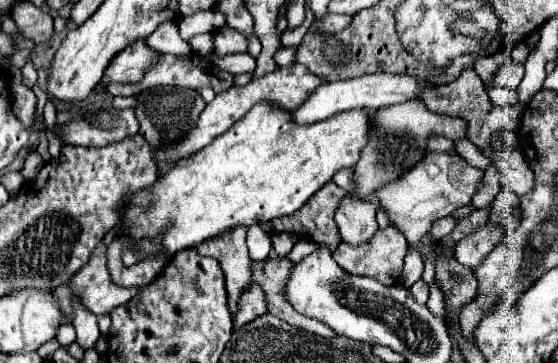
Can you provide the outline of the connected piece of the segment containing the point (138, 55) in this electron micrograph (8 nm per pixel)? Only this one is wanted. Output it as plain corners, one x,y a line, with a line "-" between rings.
144,40
130,44
126,50
122,50
122,54
114,58
114,62
110,62
110,66
106,68
106,76
98,84
98,90
102,90
102,84
110,80
112,82
138,82
142,74
150,66
154,66
154,58
158,58
158,52
150,50

